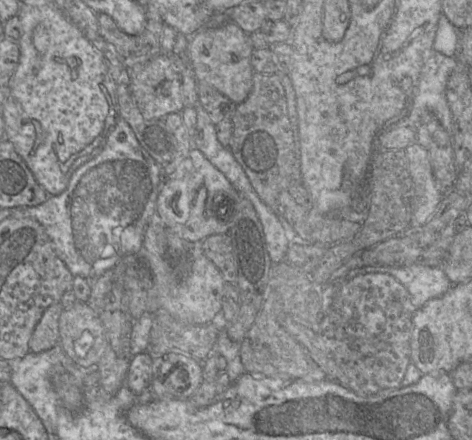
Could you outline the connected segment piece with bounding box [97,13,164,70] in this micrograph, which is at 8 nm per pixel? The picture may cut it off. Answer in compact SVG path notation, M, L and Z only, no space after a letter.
M97 14L97 21L100 35L112 46L127 69L141 67L161 53L161 35L164 25L161 19L147 19L143 32L137 36L121 31L107 14Z

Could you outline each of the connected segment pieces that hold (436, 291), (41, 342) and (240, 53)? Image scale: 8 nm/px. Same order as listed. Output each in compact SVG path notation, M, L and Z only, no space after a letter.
M421 263L403 267L365 266L353 270L349 276L368 273L393 276L407 289L416 309L421 308L430 299L442 296L453 285L442 267L430 267Z
M54 303L43 312L28 343L30 352L40 353L59 343L58 321L62 310L60 303Z
M226 21L215 28L202 28L189 38L187 57L197 81L215 88L233 103L242 103L249 95L254 70L250 63L253 51L249 34L232 21Z

